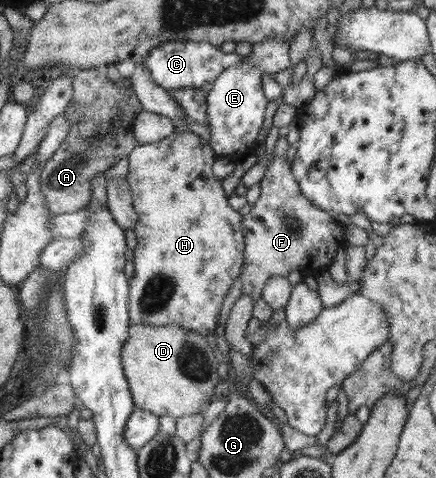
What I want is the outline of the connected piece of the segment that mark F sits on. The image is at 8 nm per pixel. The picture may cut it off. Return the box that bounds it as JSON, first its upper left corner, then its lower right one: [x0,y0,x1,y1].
[240,136,348,301]

